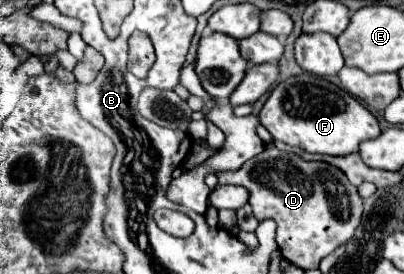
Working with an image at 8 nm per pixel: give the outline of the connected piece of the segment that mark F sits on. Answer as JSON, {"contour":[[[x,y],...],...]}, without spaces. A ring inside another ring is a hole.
{"contour":[[[309,73],[281,81],[263,105],[259,121],[275,141],[283,141],[291,147],[301,147],[307,153],[327,155],[353,153],[359,149],[359,143],[381,133],[377,119],[357,99],[327,79]]]}

